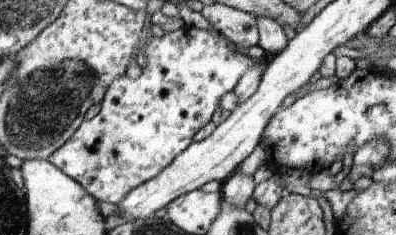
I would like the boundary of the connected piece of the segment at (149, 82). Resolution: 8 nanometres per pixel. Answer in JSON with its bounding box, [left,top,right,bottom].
[47,26,255,204]

